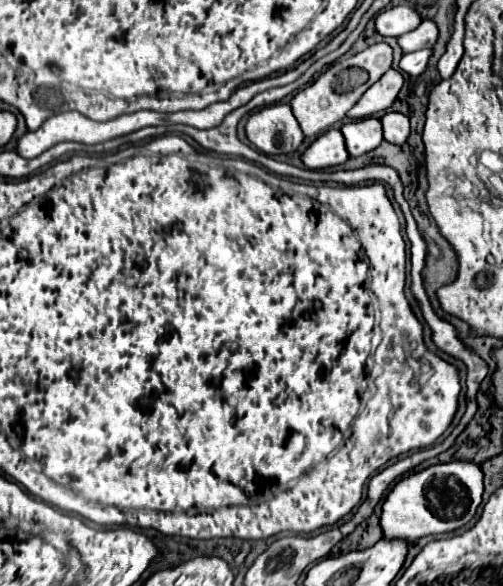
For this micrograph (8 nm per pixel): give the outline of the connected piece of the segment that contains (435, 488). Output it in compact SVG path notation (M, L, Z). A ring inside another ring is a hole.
M450 461L410 473L394 485L382 505L380 525L384 537L416 541L424 535L460 529L476 515L476 509L482 503L482 493L484 473L480 465L472 461Z

